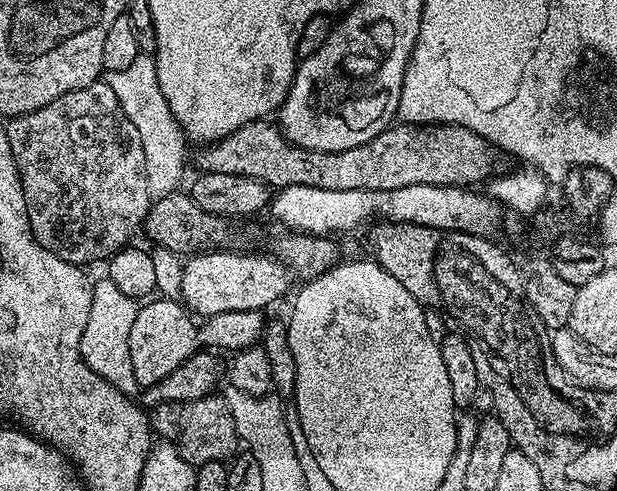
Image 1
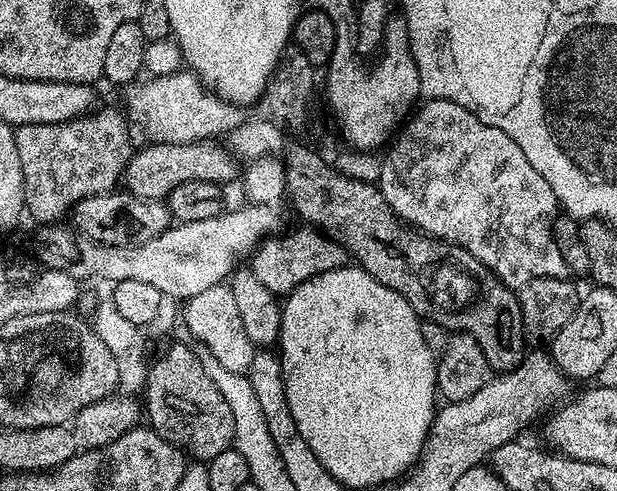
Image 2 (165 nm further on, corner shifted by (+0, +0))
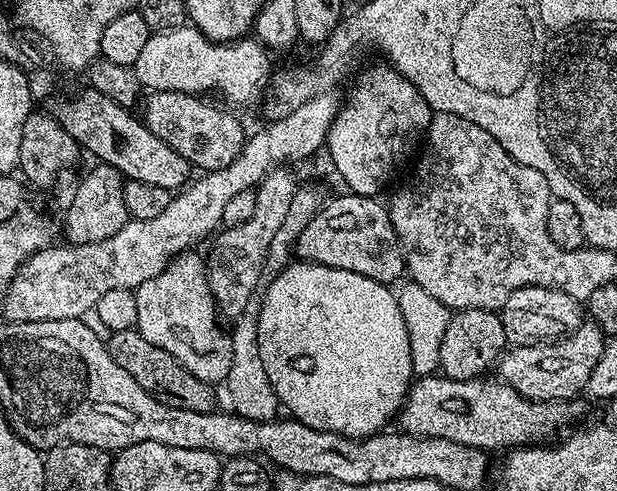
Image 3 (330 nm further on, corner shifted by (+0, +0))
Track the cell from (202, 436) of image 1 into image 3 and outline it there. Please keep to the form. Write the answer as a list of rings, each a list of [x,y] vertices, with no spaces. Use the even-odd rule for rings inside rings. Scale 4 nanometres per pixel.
[[[136,328],[111,333],[106,343],[114,362],[118,362],[118,366],[122,366],[122,370],[126,370],[126,374],[138,382],[138,386],[145,388],[163,404],[195,412],[210,412],[217,407],[218,393],[213,385],[207,384],[202,378],[194,378],[194,374],[190,374],[190,370],[183,368],[173,356],[166,354],[166,350],[146,342],[146,338]]]

